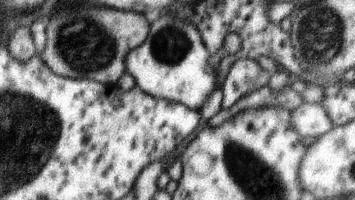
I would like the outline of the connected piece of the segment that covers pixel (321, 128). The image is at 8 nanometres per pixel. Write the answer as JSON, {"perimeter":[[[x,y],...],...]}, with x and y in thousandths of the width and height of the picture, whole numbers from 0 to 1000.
{"perimeter":[[[865,510],[820,555],[820,625],[851,690],[910,680],[938,640],[938,610],[910,535]]]}

